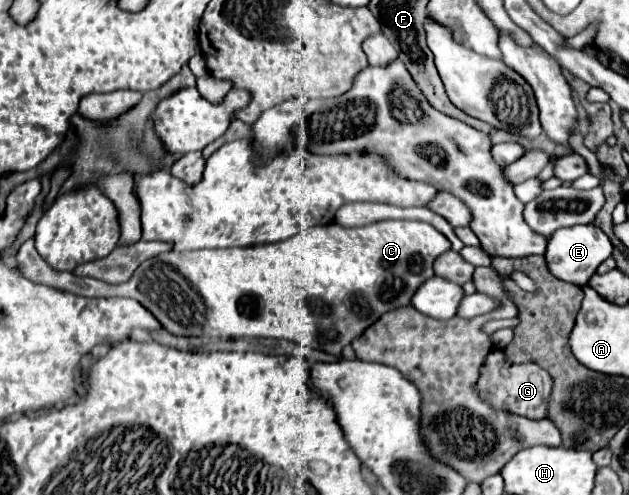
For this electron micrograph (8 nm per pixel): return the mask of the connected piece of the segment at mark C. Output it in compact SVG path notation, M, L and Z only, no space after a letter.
M382 220L382 222L374 222L374 224L366 224L366 226L360 226L360 228L342 228L340 224L326 224L326 226L314 226L314 228L308 228L304 232L298 232L296 236L288 238L288 240L282 240L282 242L272 242L272 244L256 244L256 246L248 246L248 248L224 248L224 250L188 250L188 252L164 252L164 254L158 254L154 258L148 258L146 262L142 262L142 266L138 266L138 270L134 272L134 276L124 282L124 284L118 284L118 286L112 286L112 284L106 284L106 282L100 282L96 278L78 278L70 272L54 272L48 263L45 262L38 254L35 245L34 237L26 240L23 243L17 254L16 260L18 264L22 266L22 272L24 276L32 278L34 282L44 282L44 284L50 284L50 286L56 286L60 290L66 290L66 292L72 292L72 294L78 294L78 296L126 296L126 298L134 298L138 300L140 304L144 304L156 318L158 322L174 336L214 336L214 338L244 338L244 336L250 336L250 338L284 338L284 340L292 340L292 342L298 342L300 346L308 346L308 348L316 348L316 350L322 350L326 354L332 354L332 356L338 356L342 358L342 348L352 344L354 338L358 338L368 326L372 326L384 312L390 312L390 310L396 310L396 308L402 308L402 306L408 306L414 292L418 290L418 286L422 282L426 282L428 278L434 276L434 270L432 270L432 264L434 260L444 254L446 250L450 250L450 242L444 234L440 234L434 226L426 224L426 222L418 222L418 220Z

